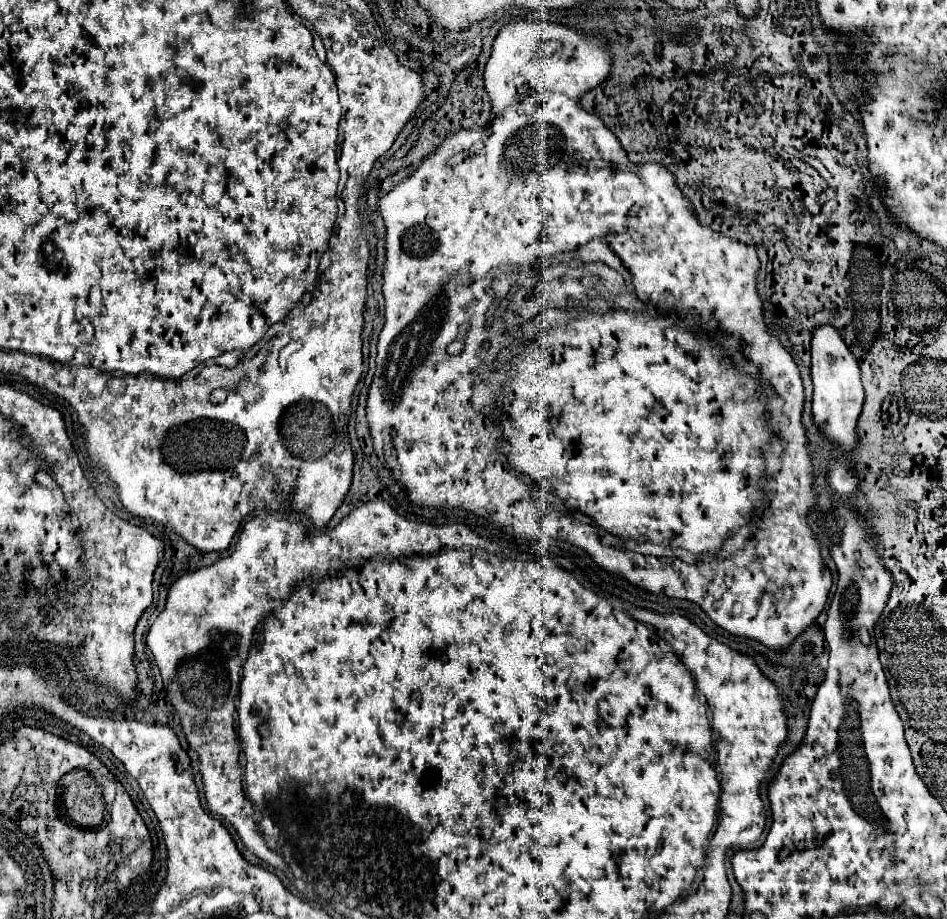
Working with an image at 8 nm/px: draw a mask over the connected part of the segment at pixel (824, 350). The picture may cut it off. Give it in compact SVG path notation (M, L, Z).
M830 324L816 326L812 332L812 382L814 382L814 400L812 412L814 422L820 426L826 436L846 450L856 446L856 422L864 404L864 390L860 382L860 368L854 354L844 344L838 330Z

